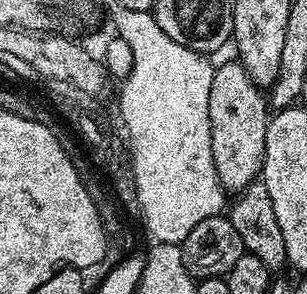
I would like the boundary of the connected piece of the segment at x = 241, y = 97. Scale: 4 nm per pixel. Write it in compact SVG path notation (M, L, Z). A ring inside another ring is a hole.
M231 60L232 61L226 62L225 65L217 64L215 66L212 82L210 83L210 103L208 106L210 107L210 151L214 155L214 171L220 180L220 188L227 191L229 194L236 195L247 189L253 181L261 176L264 167L264 152L266 151L266 127L270 120L270 104L265 90L252 82L250 75L244 70L244 66L240 64L239 60Z

